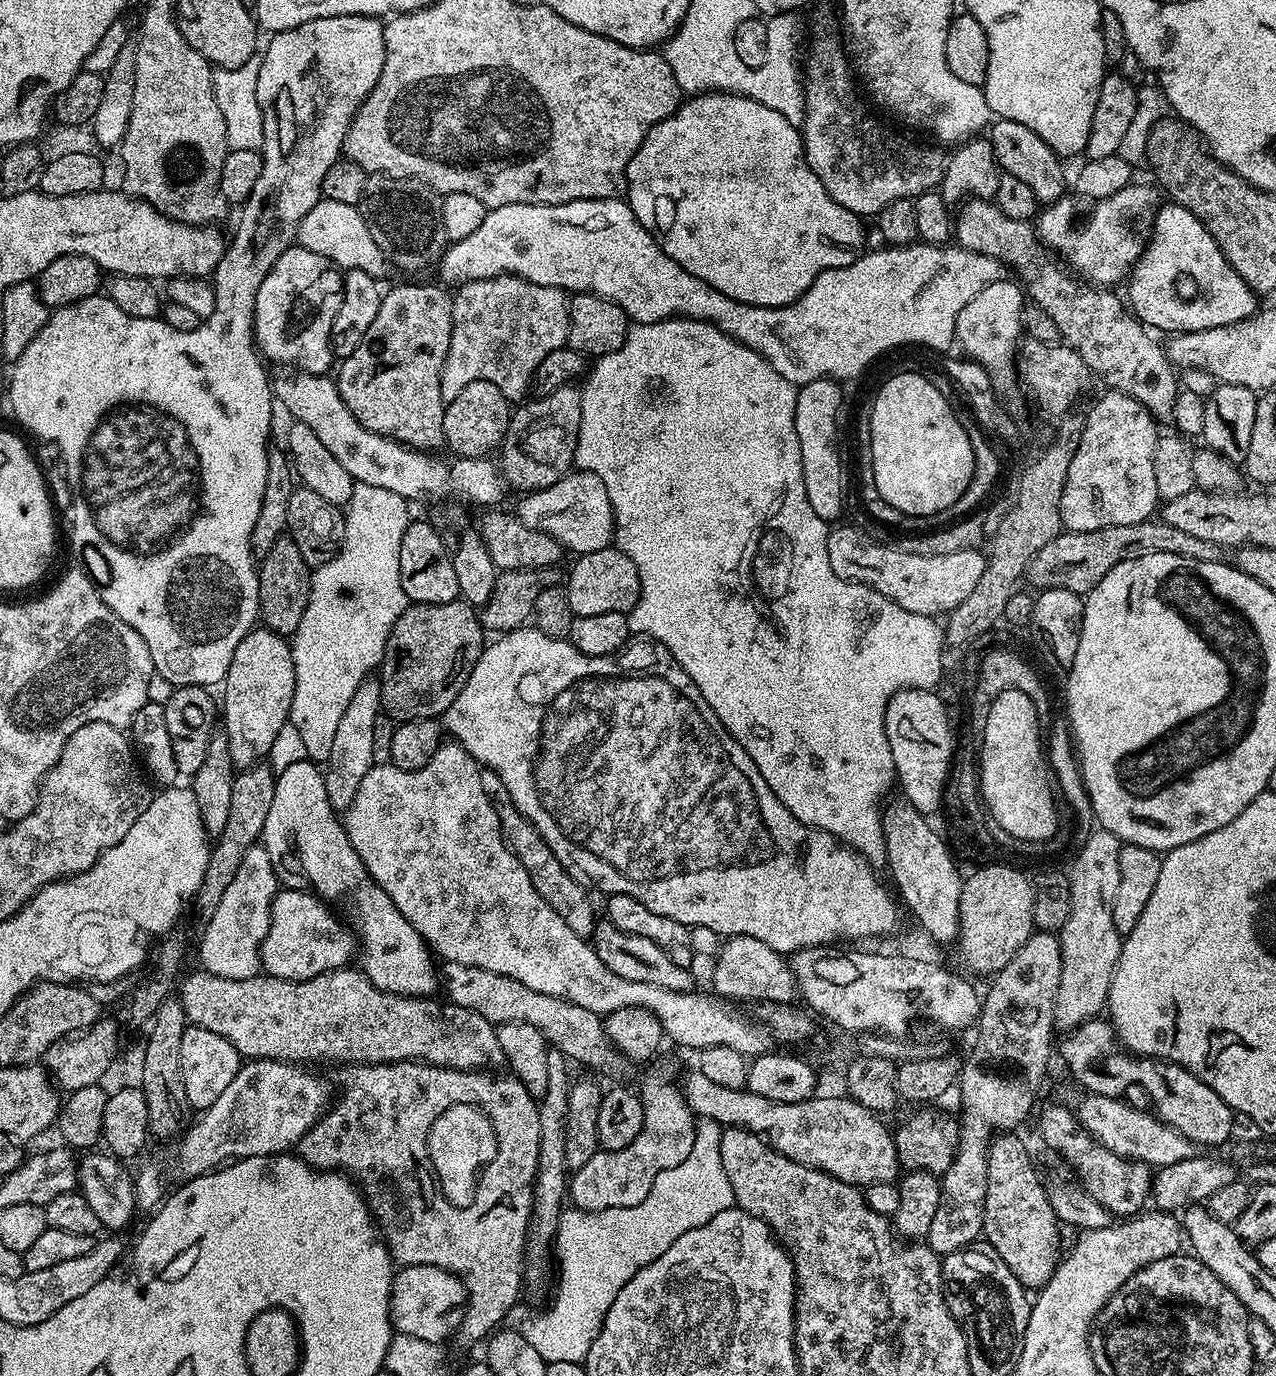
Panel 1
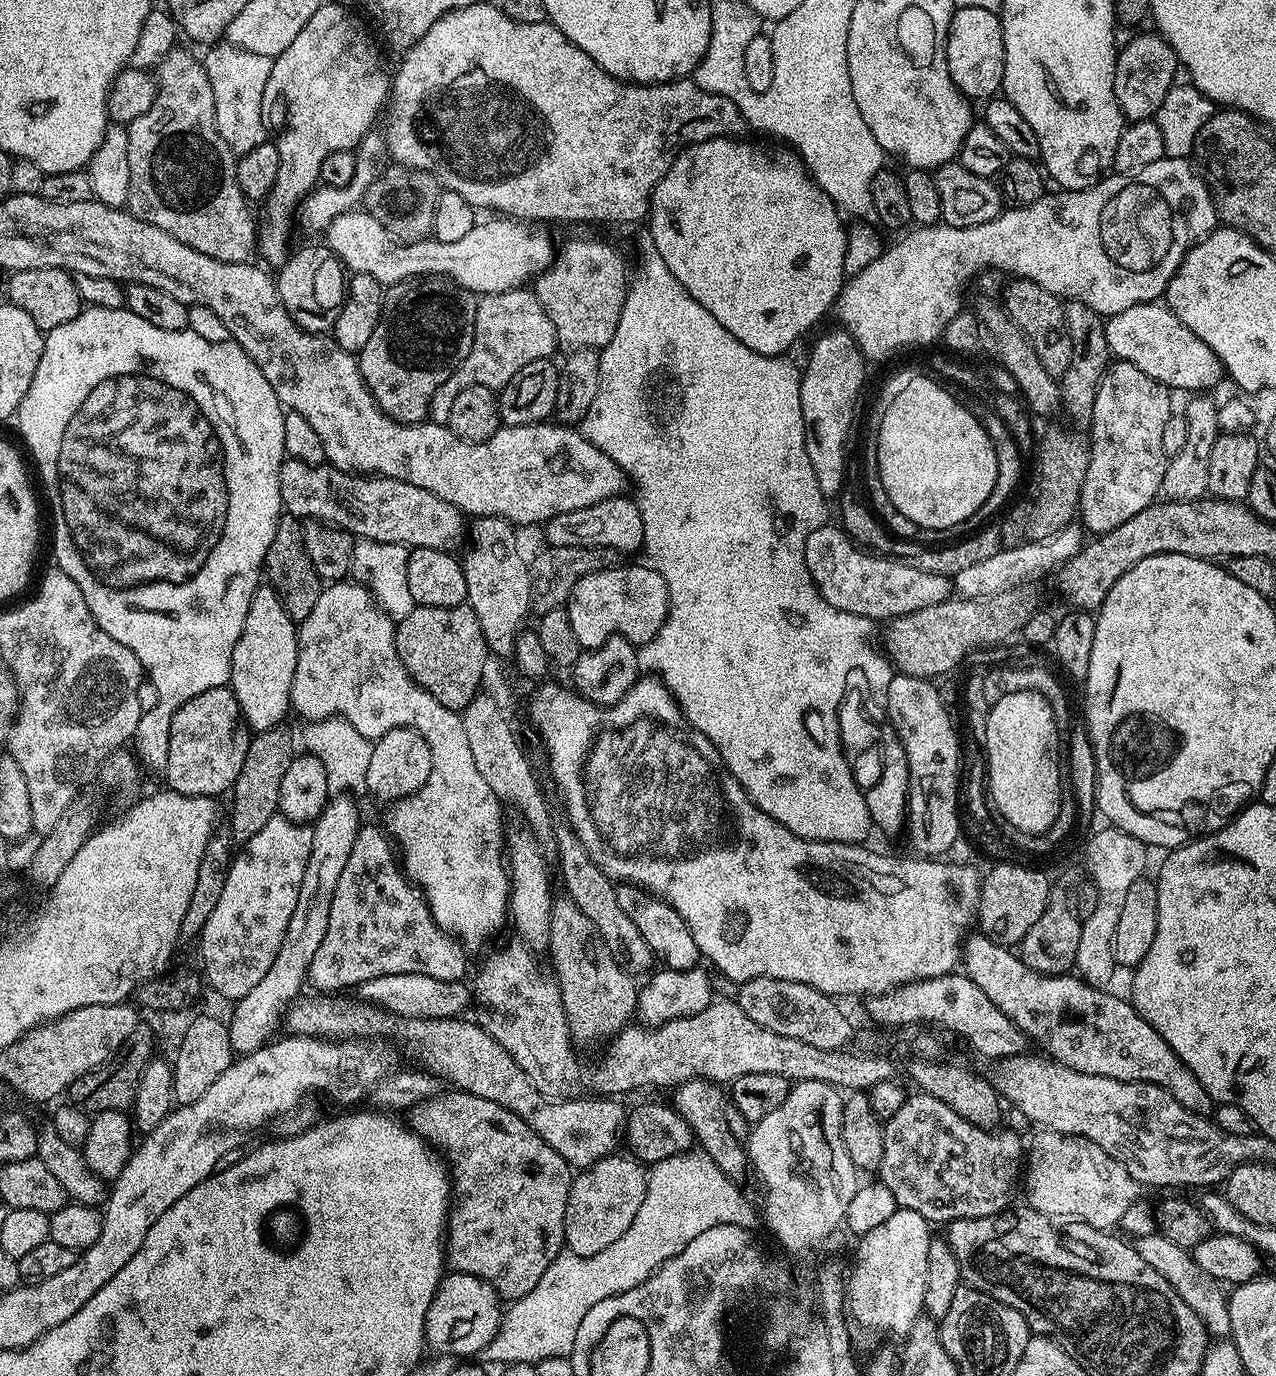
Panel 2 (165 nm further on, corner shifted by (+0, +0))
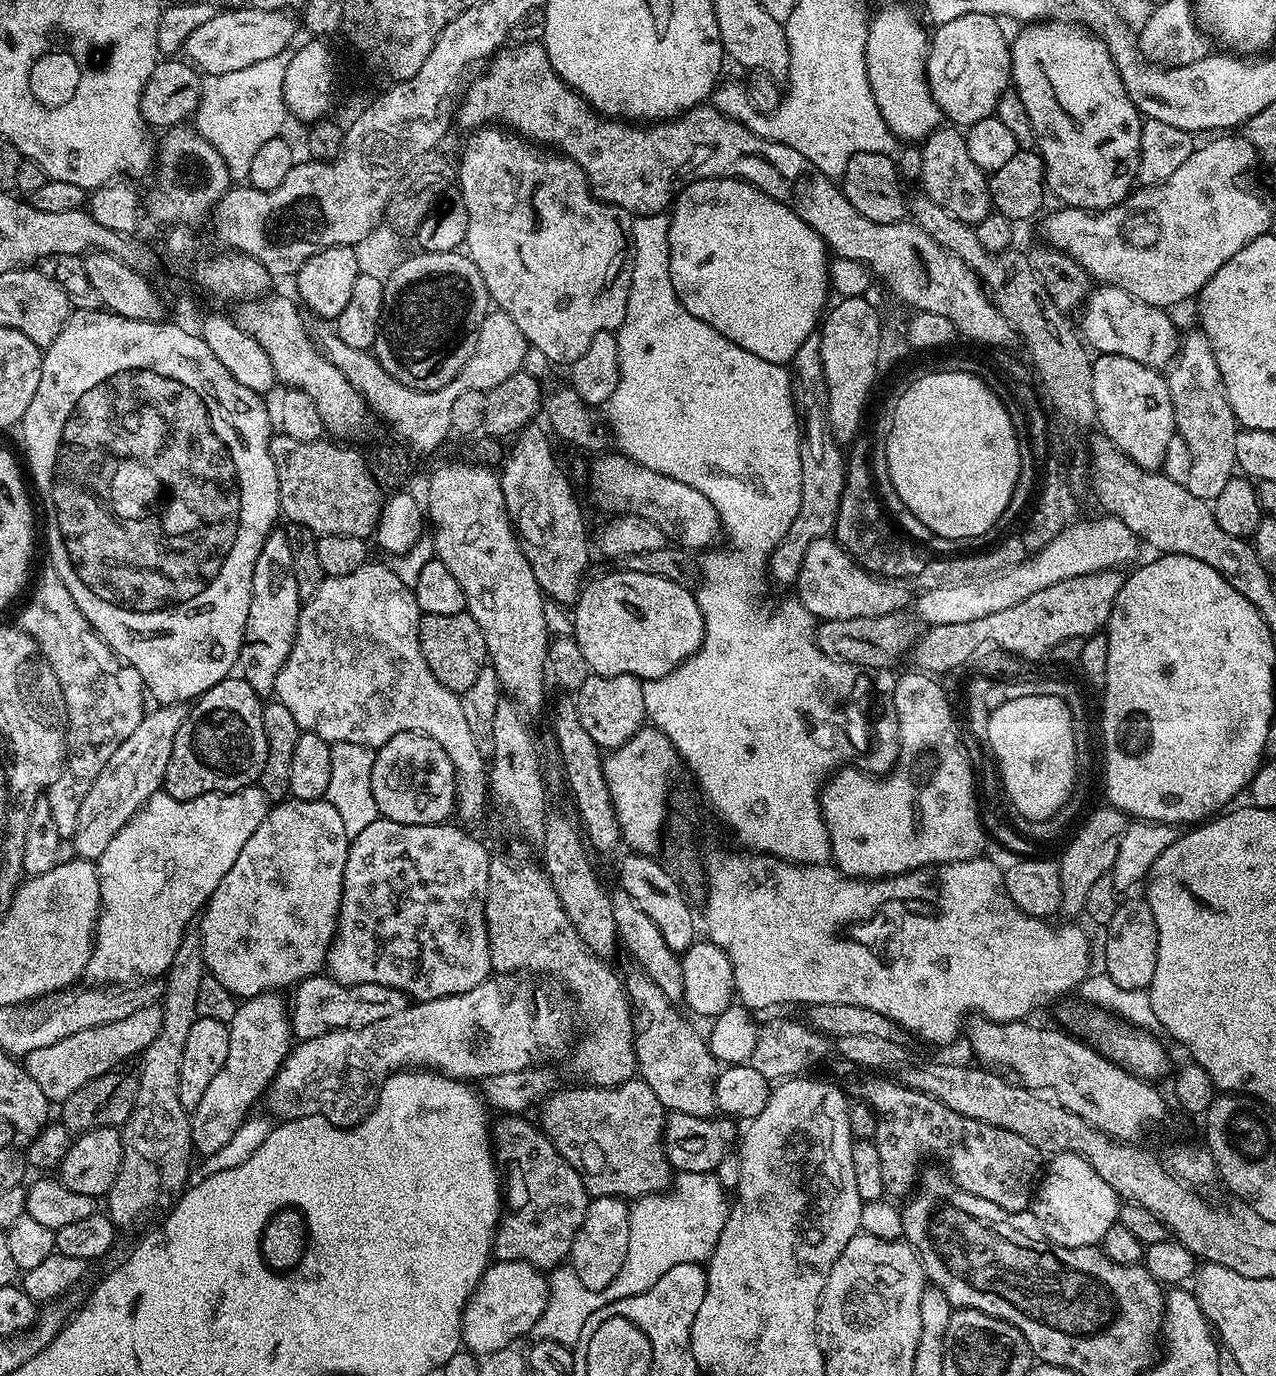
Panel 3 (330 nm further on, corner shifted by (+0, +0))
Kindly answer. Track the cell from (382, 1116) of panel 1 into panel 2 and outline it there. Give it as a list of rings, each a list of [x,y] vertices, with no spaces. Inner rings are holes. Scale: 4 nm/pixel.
[[[445,1090],[439,1096],[431,1096],[428,1100],[415,1104],[410,1109],[410,1127],[413,1132],[432,1146],[435,1146],[446,1157],[446,1162],[454,1162],[454,1167],[450,1169],[450,1207],[448,1209],[448,1226],[446,1229],[446,1260],[455,1271],[474,1274],[478,1278],[487,1280],[495,1288],[497,1296],[501,1301],[511,1302],[522,1299],[538,1282],[542,1279],[542,1274],[546,1274],[546,1269],[550,1267],[550,1262],[558,1258],[558,1254],[565,1251],[566,1241],[564,1239],[564,1219],[568,1213],[568,1195],[572,1189],[574,1179],[573,1169],[565,1160],[554,1151],[550,1145],[541,1138],[538,1133],[530,1128],[518,1114],[498,1106],[498,1102],[490,1102],[486,1098],[478,1098],[469,1092],[459,1090]]]

